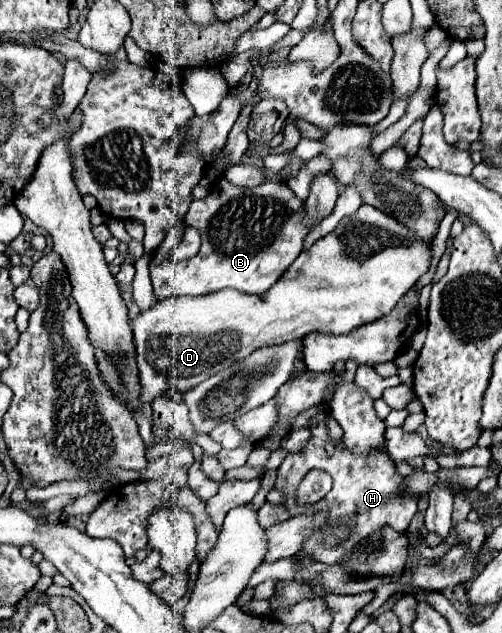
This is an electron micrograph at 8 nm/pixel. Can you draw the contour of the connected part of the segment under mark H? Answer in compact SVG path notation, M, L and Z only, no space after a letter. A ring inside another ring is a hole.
M320 408L320 412L316 414L316 420L312 420L312 440L308 442L308 446L300 452L289 453L286 460L282 462L282 466L278 468L278 476L276 476L276 490L282 492L284 496L284 506L288 508L290 516L300 516L300 514L316 514L320 510L326 510L334 520L342 520L348 522L352 528L356 528L356 534L348 540L342 542L338 548L332 548L330 554L326 552L318 552L320 540L308 540L302 544L300 552L310 556L316 562L324 564L342 564L344 560L350 558L354 546L370 536L372 532L378 532L382 526L390 526L396 532L406 532L412 516L418 510L418 496L410 496L404 492L404 476L400 476L394 468L394 462L390 460L388 454L378 454L378 456L356 456L348 450L338 448L334 442L330 442L328 438L328 428L326 428L326 408ZM312 468L320 468L326 470L328 474L332 474L334 478L334 488L328 492L326 498L322 498L316 504L308 504L308 506L298 506L294 500L296 488L300 484L300 480L304 478L306 472L310 472Z

